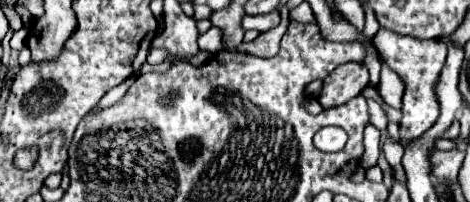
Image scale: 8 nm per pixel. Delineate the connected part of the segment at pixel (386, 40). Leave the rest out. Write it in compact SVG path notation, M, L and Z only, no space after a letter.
M380 29L374 35L374 47L384 57L384 61L402 77L404 81L404 99L402 99L402 121L400 121L400 137L402 139L418 139L422 137L438 119L438 99L436 99L436 83L446 61L446 43L442 39L416 39L410 35L398 35L390 29Z

